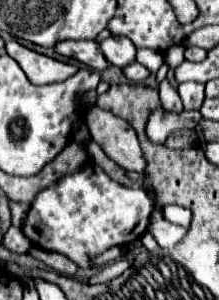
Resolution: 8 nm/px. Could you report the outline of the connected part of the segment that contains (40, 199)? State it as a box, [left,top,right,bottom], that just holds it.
[24,161,154,267]

